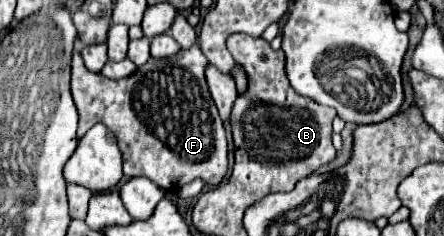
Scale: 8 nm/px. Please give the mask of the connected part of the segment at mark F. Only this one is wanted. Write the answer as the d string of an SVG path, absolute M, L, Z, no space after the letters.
M193 45L167 59L151 57L129 77L113 81L89 71L75 49L71 93L79 111L77 137L81 139L95 123L107 125L119 141L123 173L147 177L163 191L181 189L197 177L209 185L219 185L227 173L227 137L207 89L205 65L207 57L199 45Z

